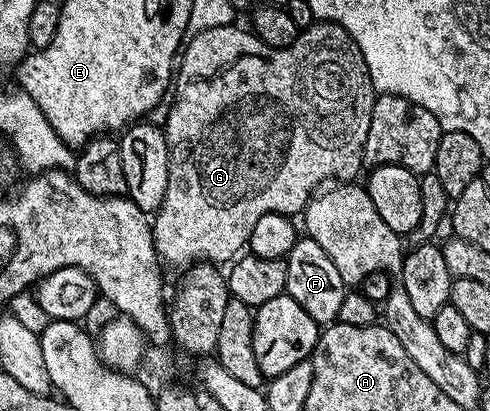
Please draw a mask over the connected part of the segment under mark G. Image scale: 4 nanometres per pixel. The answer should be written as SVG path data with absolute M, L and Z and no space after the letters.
M314 22L309 28L298 31L291 46L269 48L260 38L253 35L248 27L237 27L236 23L215 26L215 30L203 30L198 36L188 37L183 48L183 59L175 72L175 87L171 92L173 105L169 108L169 117L166 118L165 124L163 123L169 151L169 173L167 194L163 194L163 206L151 220L153 241L162 261L166 265L174 264L175 267L181 268L180 270L188 269L198 261L232 261L248 245L251 230L255 230L255 222L259 222L263 214L274 212L290 218L296 217L296 212L297 215L304 213L305 207L326 182L352 181L356 177L353 175L363 168L367 130L371 130L371 110L375 93L369 71L363 62L363 54L353 45L353 39L347 34L347 30L343 30L343 26L338 24Z

